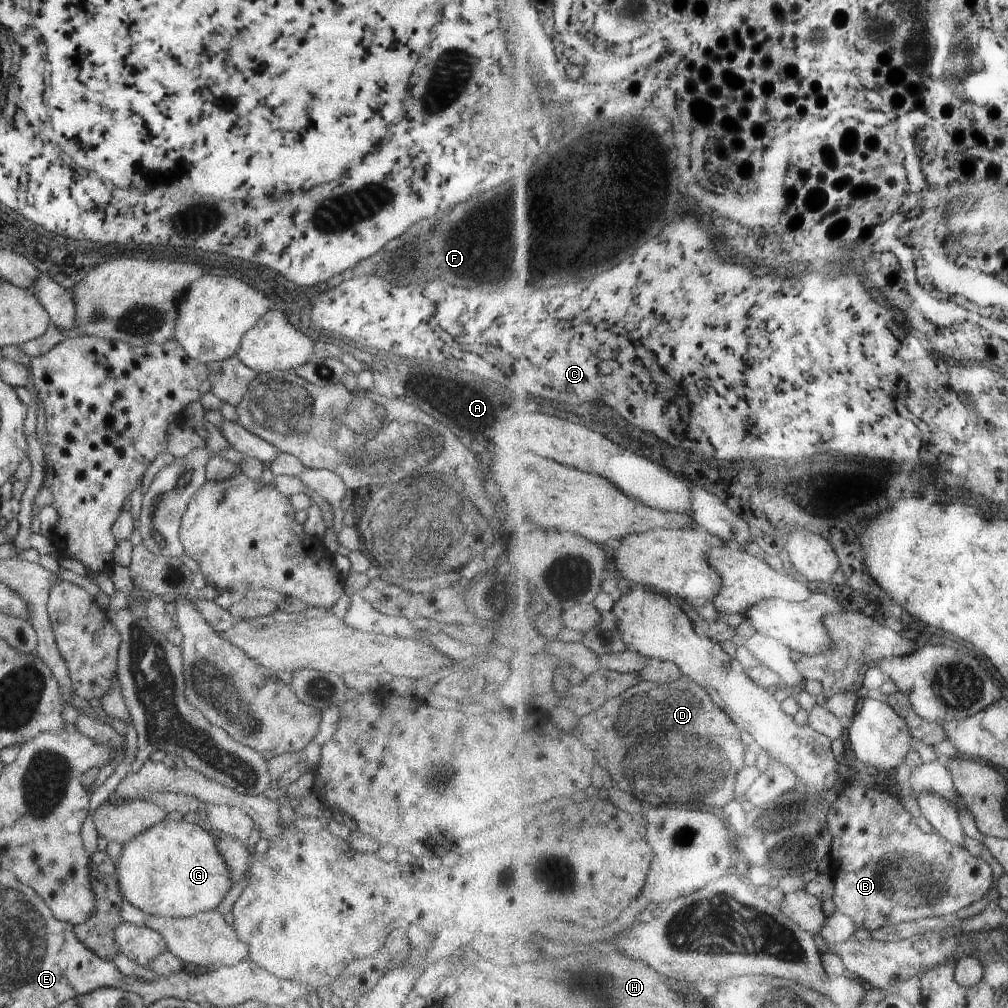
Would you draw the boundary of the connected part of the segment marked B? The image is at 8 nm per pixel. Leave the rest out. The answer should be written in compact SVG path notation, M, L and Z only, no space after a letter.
M846 783L844 790L833 796L830 811L830 830L834 833L833 855L828 873L837 883L834 898L836 910L850 916L858 928L874 932L898 924L918 924L921 918L935 921L946 916L953 919L958 910L980 902L994 884L992 866L981 857L972 856L964 846L956 846L935 830L923 832L906 806L894 793L864 790Z

